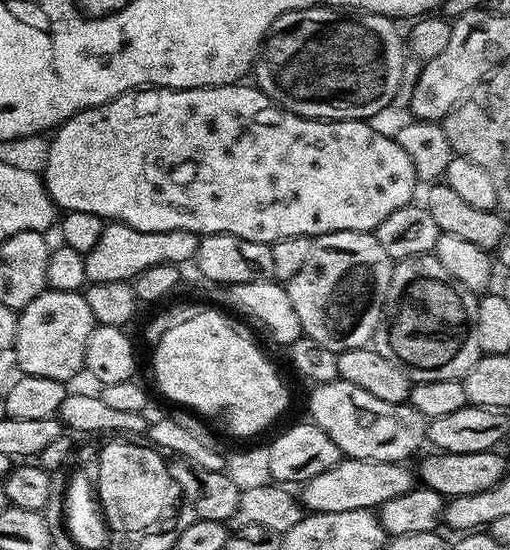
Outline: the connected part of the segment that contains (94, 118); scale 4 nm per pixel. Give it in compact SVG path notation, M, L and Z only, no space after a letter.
M234 84L232 86L208 86L207 88L191 88L190 90L162 90L160 88L142 88L140 90L129 90L126 94L120 94L118 98L112 98L110 102L104 102L102 106L92 106L89 110L79 112L73 118L58 126L52 135L49 151L47 152L46 166L43 171L45 179L45 187L51 196L51 200L62 211L78 210L79 212L95 212L95 216L112 220L114 222L122 222L131 228L139 228L143 232L167 232L168 230L186 230L187 232L195 232L199 236L206 234L234 234L235 236L243 236L243 240L259 240L260 242L274 243L291 236L307 236L308 238L316 238L318 234L330 234L331 232L363 232L364 234L376 231L379 224L383 224L383 220L387 220L387 216L391 216L391 212L395 212L395 208L403 208L410 205L414 201L413 193L419 187L419 179L415 172L415 164L411 164L411 156L407 156L407 152L403 152L403 148L399 148L396 137L388 138L380 135L371 128L368 121L358 120L356 122L331 122L320 118L304 118L295 112L285 110L278 106L265 95L264 92L258 90L256 85Z

